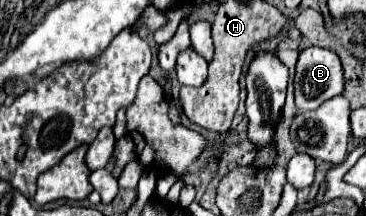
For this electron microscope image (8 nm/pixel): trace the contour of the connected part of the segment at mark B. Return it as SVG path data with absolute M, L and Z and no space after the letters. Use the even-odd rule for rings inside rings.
M308 47L300 51L294 77L296 107L310 111L324 101L340 95L344 89L344 71L340 57L324 47Z

